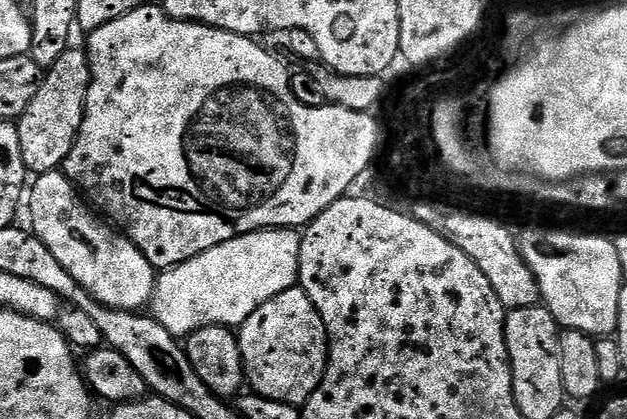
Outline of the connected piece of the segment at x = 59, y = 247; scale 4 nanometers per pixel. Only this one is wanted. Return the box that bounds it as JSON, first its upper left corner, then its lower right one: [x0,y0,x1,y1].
[27,169,157,312]

